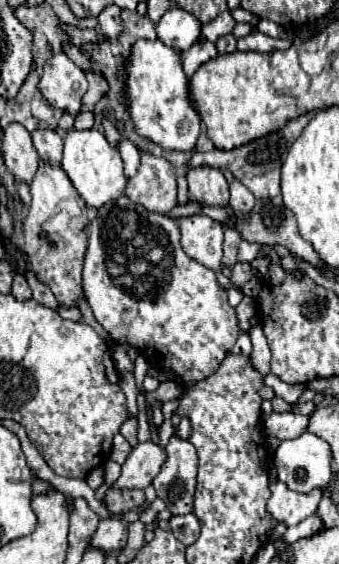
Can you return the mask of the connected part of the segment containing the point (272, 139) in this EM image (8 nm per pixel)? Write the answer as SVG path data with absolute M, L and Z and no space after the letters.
M307 112L303 116L297 116L293 120L289 120L283 128L267 134L267 136L261 136L249 144L243 144L239 148L233 148L233 150L211 150L211 152L193 152L193 156L189 158L187 166L189 168L197 168L197 166L213 166L213 168L227 168L245 188L249 188L253 192L253 196L257 200L261 198L277 198L281 194L281 188L279 188L279 182L281 182L281 164L287 156L287 150L289 146L295 142L295 138L301 134L301 130L309 124L309 120L313 118L315 112Z

